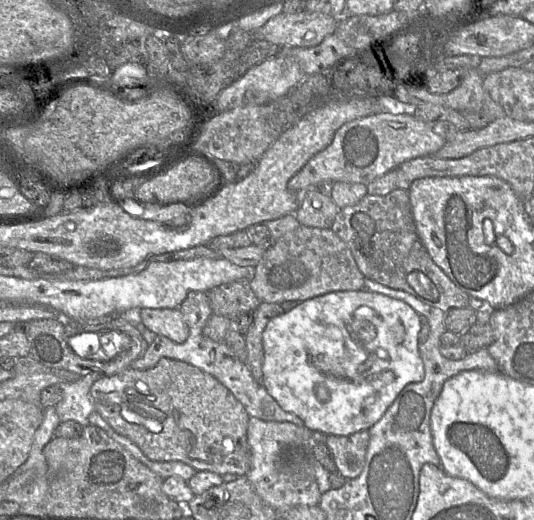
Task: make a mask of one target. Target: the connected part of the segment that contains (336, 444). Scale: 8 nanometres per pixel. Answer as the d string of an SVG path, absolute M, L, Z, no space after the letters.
M369 430L350 435L326 435L325 444L333 454L337 471L346 479L358 477L365 465Z

